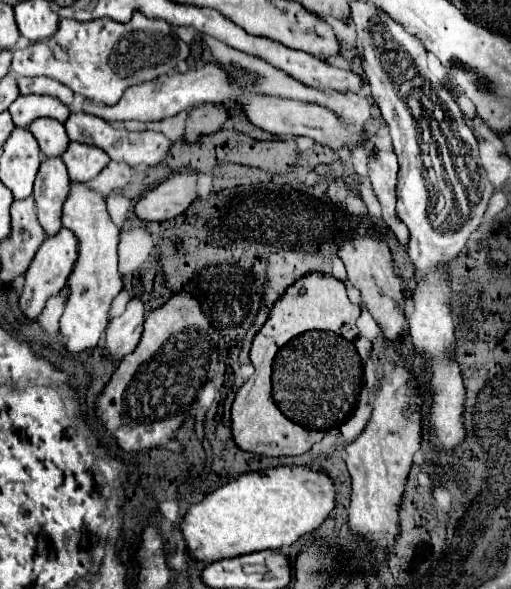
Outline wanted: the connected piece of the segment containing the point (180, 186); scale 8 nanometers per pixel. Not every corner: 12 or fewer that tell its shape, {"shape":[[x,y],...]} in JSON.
{"shape":[[196,172],[158,184],[134,204],[142,220],[176,218],[196,198]]}

